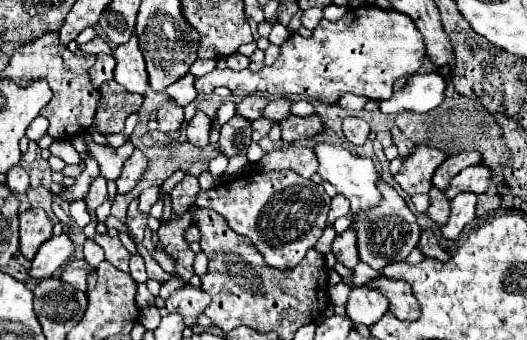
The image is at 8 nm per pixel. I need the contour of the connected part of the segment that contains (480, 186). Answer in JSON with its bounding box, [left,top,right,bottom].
[446,165,494,199]

